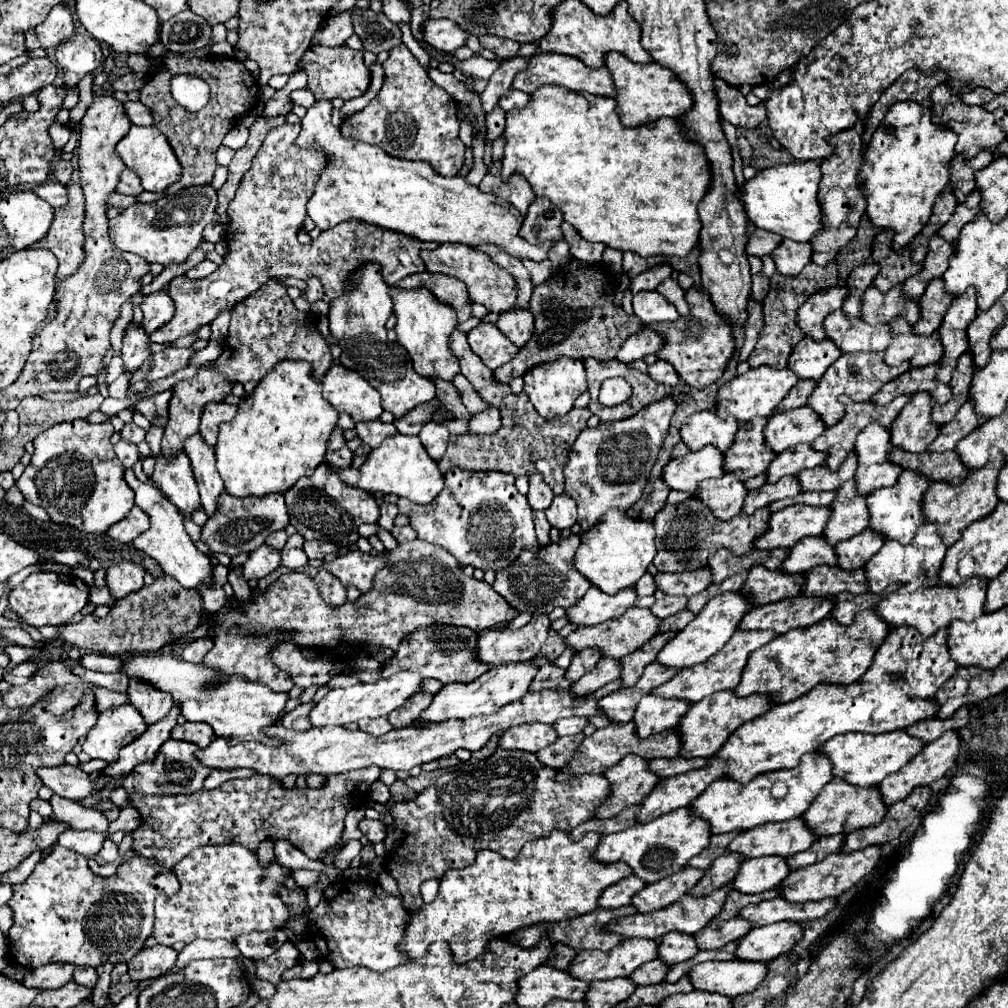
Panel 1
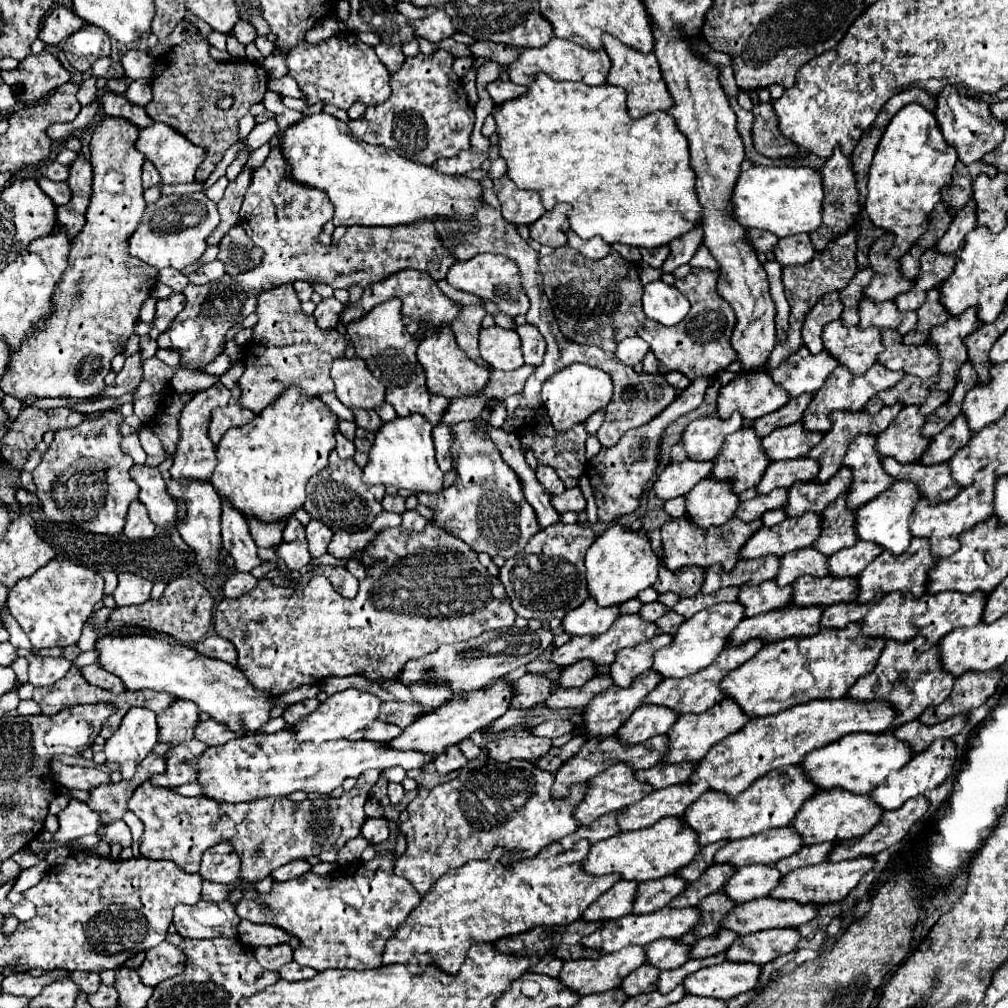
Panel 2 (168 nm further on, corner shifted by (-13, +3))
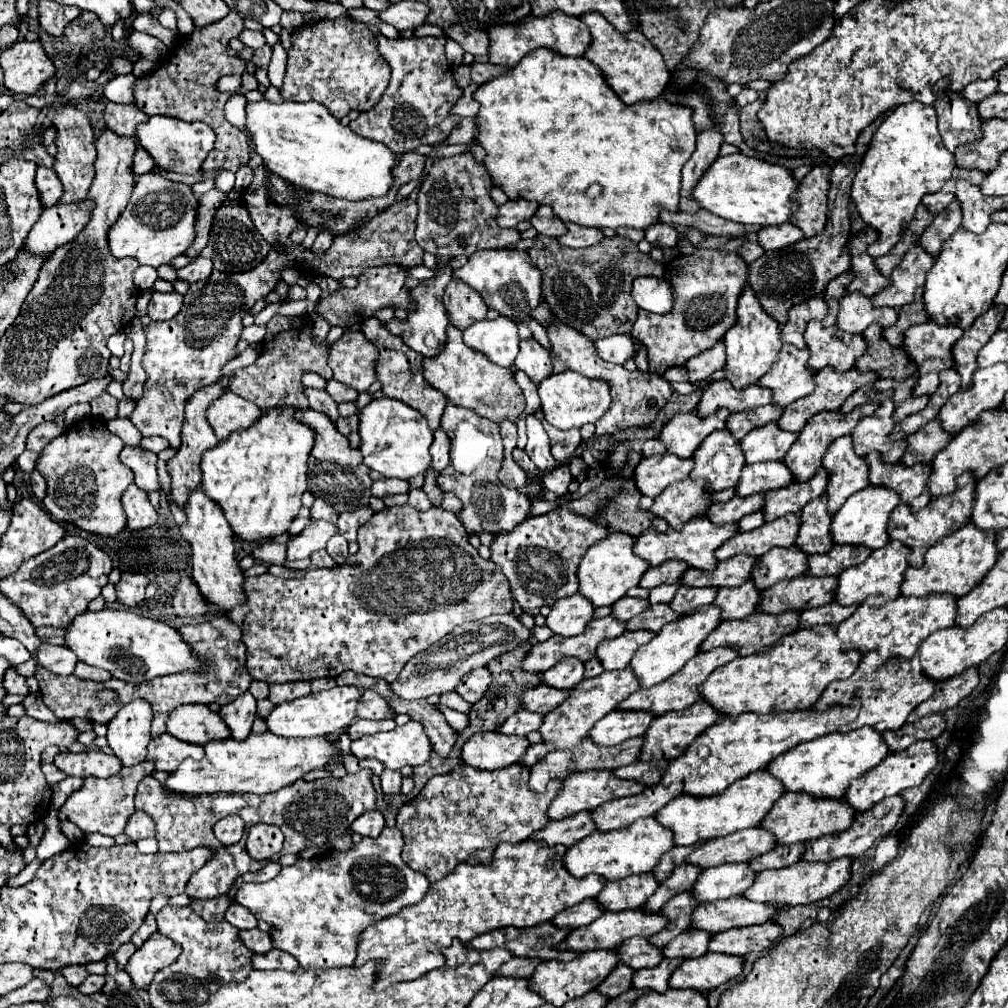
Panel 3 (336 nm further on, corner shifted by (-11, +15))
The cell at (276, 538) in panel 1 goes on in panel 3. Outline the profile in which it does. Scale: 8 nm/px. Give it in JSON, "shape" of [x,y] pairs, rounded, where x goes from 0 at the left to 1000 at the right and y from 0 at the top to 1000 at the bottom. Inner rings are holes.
{"shape":[[[299,503],[299,505],[297,505],[297,511],[291,515],[291,519],[289,519],[289,523],[287,523],[287,529],[293,531],[293,529],[301,527],[307,519],[309,519],[309,517],[307,517],[307,505],[305,505],[305,503]]]}

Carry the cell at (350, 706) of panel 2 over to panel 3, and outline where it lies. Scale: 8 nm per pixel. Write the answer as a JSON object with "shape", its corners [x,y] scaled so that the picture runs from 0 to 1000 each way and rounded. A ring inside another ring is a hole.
{"shape":[[[334,680],[330,684],[309,688],[305,691],[275,699],[263,715],[265,715],[267,725],[273,729],[279,729],[279,731],[326,729],[326,727],[332,727],[332,725],[348,719],[348,715],[352,713],[352,707],[354,707],[356,691],[358,691],[358,686],[352,680],[340,680],[340,682]]]}

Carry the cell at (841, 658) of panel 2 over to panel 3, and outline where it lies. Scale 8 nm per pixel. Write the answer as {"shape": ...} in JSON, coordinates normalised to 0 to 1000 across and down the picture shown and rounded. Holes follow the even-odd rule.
{"shape":[[[811,620],[809,624],[793,624],[789,628],[775,632],[773,638],[765,640],[759,646],[753,646],[753,648],[747,648],[741,652],[731,652],[729,656],[709,664],[709,668],[705,668],[705,672],[701,672],[701,676],[697,678],[697,693],[703,695],[711,705],[715,705],[719,709],[735,709],[739,705],[769,707],[769,705],[801,703],[811,697],[816,684],[824,676],[844,672],[846,666],[850,664],[854,652],[856,652],[856,648],[852,648],[850,644],[834,644],[832,642],[832,634],[828,630],[826,620]]]}

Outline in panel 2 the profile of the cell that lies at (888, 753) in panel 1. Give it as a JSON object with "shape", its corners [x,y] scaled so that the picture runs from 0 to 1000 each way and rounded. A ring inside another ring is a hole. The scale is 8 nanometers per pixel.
{"shape":[[[846,727],[803,747],[803,751],[795,755],[795,761],[811,783],[838,783],[848,789],[862,789],[884,765],[892,765],[904,751],[902,739],[888,733],[886,727]]]}

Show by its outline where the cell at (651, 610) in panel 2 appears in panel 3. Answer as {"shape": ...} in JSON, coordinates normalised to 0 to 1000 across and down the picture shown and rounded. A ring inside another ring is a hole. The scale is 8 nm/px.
{"shape":[[[618,592],[608,600],[608,612],[616,616],[624,616],[626,612],[638,608],[644,602],[642,594],[630,594],[630,592]]]}

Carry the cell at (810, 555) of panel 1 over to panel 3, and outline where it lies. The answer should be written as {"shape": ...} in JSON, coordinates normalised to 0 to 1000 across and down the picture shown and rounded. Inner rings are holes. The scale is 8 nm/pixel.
{"shape":[[[791,541],[769,543],[753,553],[753,559],[747,564],[745,572],[747,572],[749,580],[757,586],[779,572],[785,574],[791,570],[799,570],[803,566],[801,555],[803,555],[803,551],[797,549]]]}

